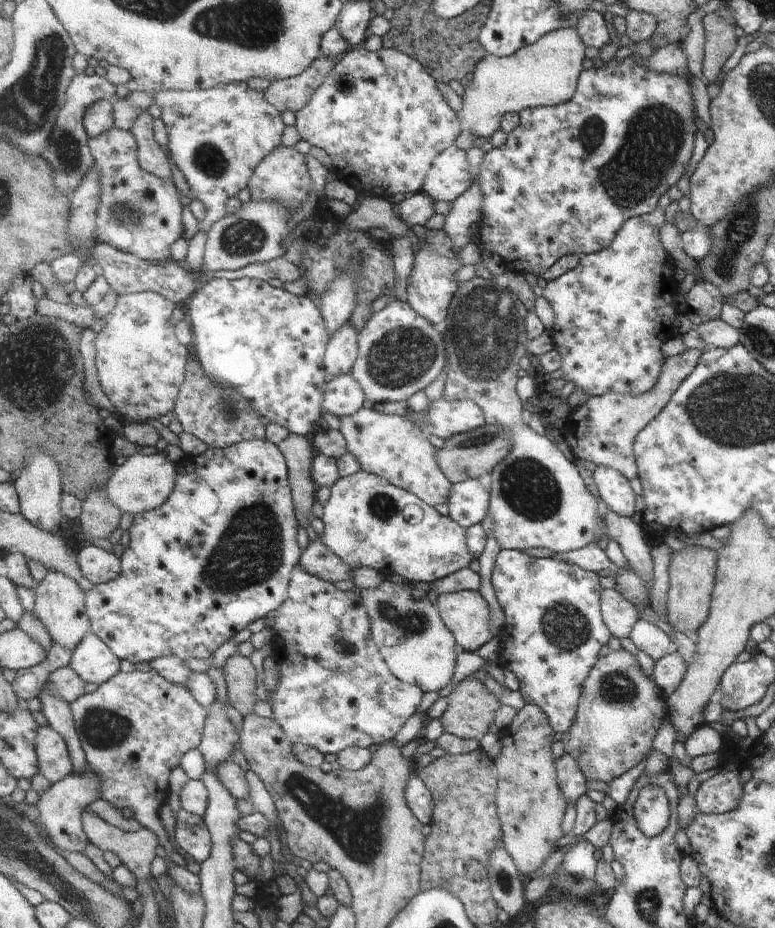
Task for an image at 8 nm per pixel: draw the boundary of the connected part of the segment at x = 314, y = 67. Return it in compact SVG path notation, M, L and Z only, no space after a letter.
M319 58L303 74L270 83L264 90L267 102L281 112L304 109L330 76L336 60Z

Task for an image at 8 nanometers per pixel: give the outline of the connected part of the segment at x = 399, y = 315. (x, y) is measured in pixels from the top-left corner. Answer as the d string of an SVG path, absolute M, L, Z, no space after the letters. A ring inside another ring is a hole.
M395 298L377 311L367 321L366 327L358 334L359 356L353 367L352 375L362 384L366 398L374 404L406 401L431 386L448 366L443 329L425 318L407 300Z

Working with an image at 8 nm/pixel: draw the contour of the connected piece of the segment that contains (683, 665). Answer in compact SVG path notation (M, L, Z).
M679 651L668 654L655 662L654 681L669 698L681 685L687 672L688 664Z

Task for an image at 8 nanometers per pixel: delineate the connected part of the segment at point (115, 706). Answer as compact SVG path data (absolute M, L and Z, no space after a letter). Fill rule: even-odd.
M155 669L147 672L136 670L132 673L120 671L110 681L104 682L93 693L78 698L72 706L77 732L89 767L102 780L102 798L117 808L131 808L133 816L145 829L152 830L166 849L172 852L176 844L167 835L159 819L159 808L169 798L169 774L175 766L180 766L183 756L191 750L199 749L204 737L204 726L208 721L207 708L201 706L193 693L183 685L173 684Z

